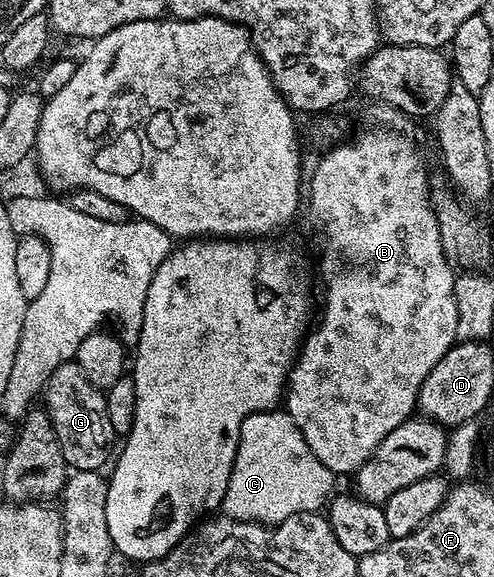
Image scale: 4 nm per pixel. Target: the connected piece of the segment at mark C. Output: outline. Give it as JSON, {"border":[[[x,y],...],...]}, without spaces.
{"border":[[[285,410],[254,412],[248,418],[244,418],[240,426],[240,442],[232,474],[228,478],[228,490],[222,499],[221,511],[234,520],[248,520],[267,526],[284,522],[301,512],[321,513],[335,491],[334,480],[335,473],[330,472],[328,466],[324,466],[324,462],[316,458],[316,454],[312,454],[304,434],[296,426],[289,412]]]}

